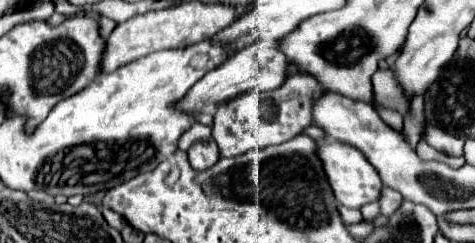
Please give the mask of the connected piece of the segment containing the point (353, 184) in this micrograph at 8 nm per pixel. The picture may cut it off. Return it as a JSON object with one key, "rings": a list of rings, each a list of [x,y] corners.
{"rings":[[[322,142],[322,144],[318,144],[318,156],[322,156],[322,164],[326,168],[330,186],[334,190],[336,200],[342,206],[360,210],[364,204],[376,202],[380,198],[382,180],[376,172],[376,168],[362,156],[362,152],[358,152],[356,148],[350,148],[348,144],[342,144],[342,142],[332,142],[332,144]]]}

